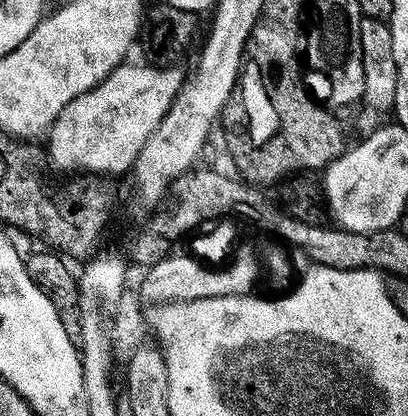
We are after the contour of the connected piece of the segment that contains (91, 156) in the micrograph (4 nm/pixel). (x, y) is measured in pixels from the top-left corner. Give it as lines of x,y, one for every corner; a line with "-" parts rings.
128,66
116,67
97,87
74,97
58,113
46,132
49,164
57,163
64,171
103,173
108,177
131,172
142,145
146,145
150,133
158,129
162,117
176,100
182,78
176,71

